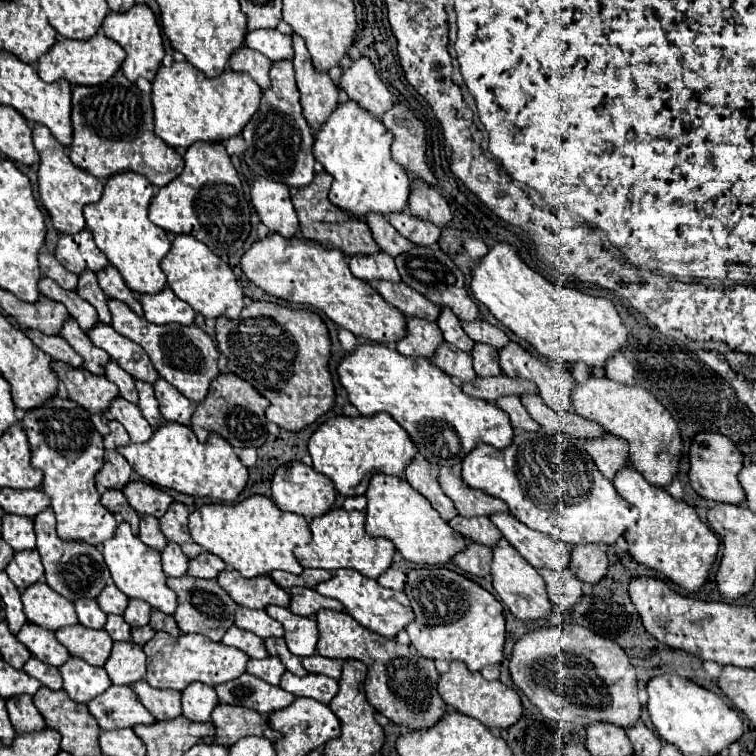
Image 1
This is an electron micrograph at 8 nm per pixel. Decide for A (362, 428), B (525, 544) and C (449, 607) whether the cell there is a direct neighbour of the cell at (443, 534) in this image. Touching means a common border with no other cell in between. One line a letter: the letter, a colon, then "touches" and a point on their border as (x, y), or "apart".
A: touches (380, 472)
B: apart
C: touches (431, 565)

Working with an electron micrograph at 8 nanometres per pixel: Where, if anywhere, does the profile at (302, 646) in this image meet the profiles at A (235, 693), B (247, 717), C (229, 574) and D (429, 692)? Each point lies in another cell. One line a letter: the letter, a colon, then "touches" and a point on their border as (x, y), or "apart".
A: apart
B: apart
C: touches (276, 604)
D: touches (317, 634)

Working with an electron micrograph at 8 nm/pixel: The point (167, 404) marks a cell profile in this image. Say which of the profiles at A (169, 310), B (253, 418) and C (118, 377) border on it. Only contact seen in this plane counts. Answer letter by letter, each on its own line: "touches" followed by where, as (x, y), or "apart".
A: apart
B: touches (191, 413)
C: apart

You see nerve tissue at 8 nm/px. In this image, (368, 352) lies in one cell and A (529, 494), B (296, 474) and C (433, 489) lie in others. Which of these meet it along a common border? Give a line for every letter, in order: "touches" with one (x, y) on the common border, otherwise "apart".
A: touches (490, 445)
B: apart
C: touches (424, 457)

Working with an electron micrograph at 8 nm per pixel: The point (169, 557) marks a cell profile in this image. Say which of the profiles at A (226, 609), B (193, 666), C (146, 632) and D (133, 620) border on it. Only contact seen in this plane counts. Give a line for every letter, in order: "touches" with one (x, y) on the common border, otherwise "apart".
A: touches (176, 577)
B: apart
C: apart
D: apart

